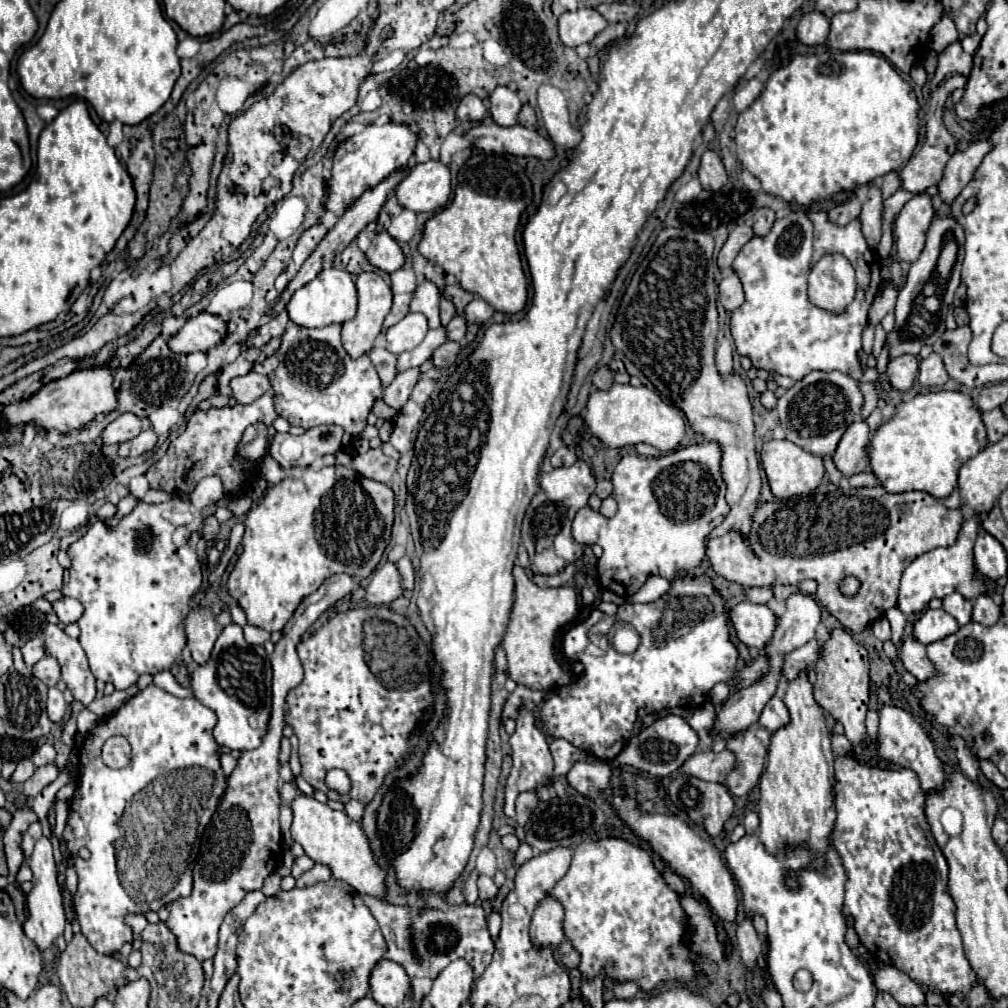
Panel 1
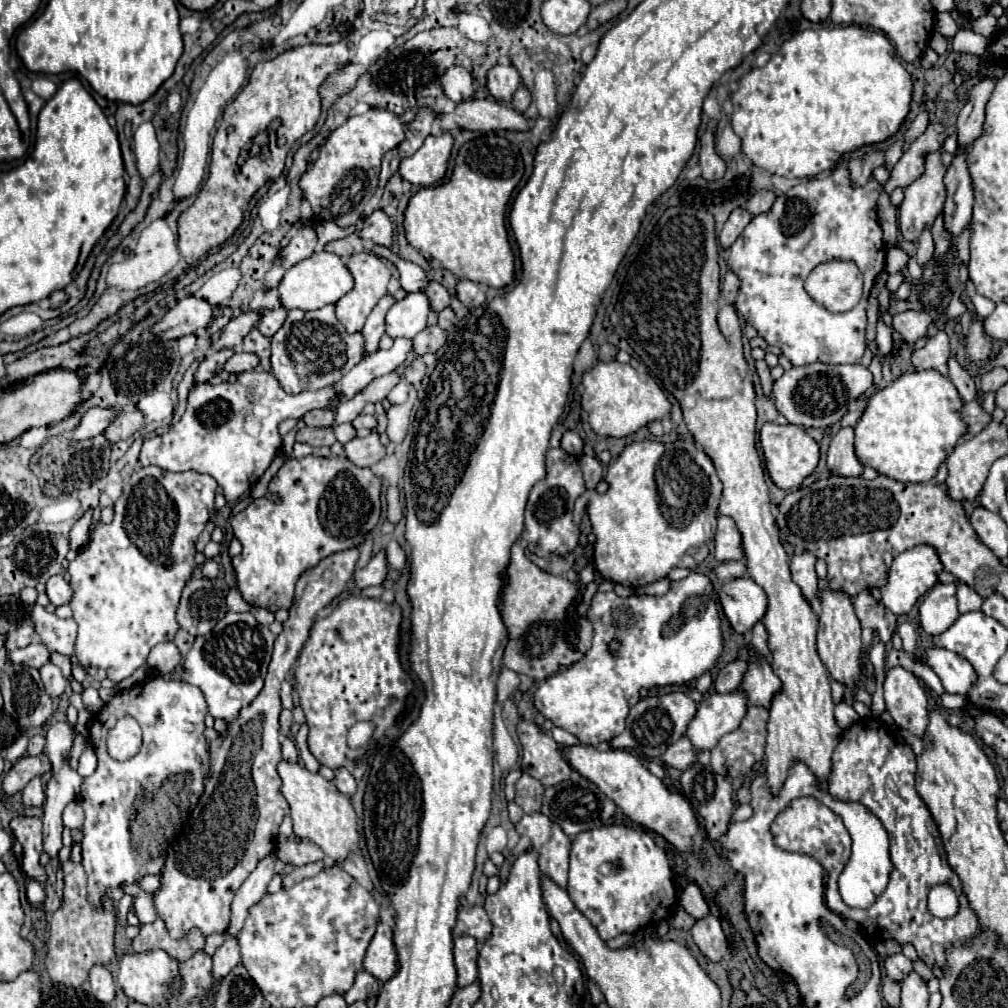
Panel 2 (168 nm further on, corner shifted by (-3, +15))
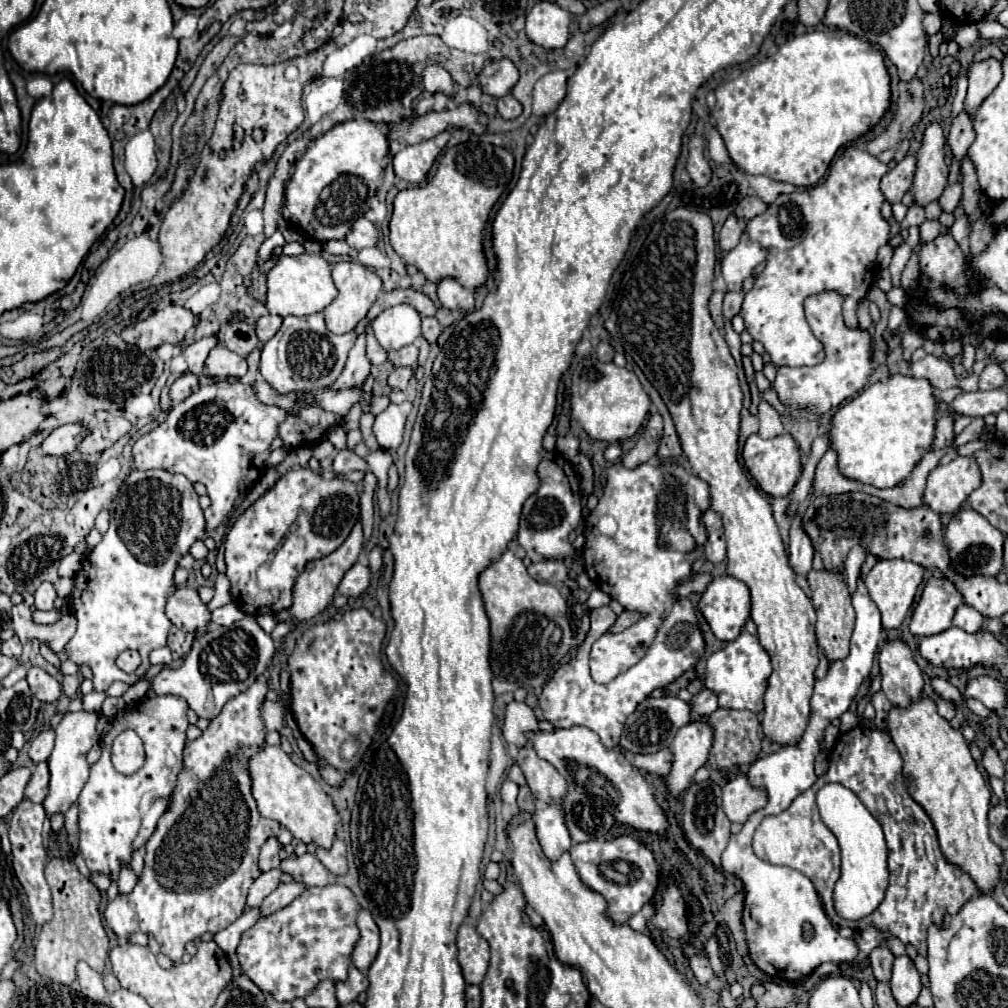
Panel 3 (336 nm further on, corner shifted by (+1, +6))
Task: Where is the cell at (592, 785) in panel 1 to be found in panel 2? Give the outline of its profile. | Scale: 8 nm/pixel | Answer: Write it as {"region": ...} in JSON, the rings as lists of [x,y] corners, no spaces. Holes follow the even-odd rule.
{"region":[[[553,728],[553,730],[551,730],[551,736],[555,738],[555,742],[559,742],[559,744],[563,744],[563,746],[577,746],[577,744],[581,744],[573,734],[565,732],[563,728]]]}

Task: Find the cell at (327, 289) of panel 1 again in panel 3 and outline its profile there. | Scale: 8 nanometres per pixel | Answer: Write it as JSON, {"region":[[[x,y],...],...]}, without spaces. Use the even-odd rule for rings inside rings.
{"region":[[[303,253],[295,257],[279,255],[275,265],[267,271],[267,303],[273,315],[311,315],[323,311],[337,297],[337,287],[331,279],[331,265],[317,253]]]}

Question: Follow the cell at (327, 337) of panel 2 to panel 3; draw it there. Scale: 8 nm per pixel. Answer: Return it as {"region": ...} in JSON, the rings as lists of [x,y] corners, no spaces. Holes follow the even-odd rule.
{"region":[[[313,313],[305,317],[285,317],[281,329],[269,339],[261,349],[261,365],[259,371],[263,379],[279,393],[291,391],[317,391],[329,387],[345,367],[347,353],[353,347],[357,335],[343,333],[333,335],[323,321],[323,313]]]}

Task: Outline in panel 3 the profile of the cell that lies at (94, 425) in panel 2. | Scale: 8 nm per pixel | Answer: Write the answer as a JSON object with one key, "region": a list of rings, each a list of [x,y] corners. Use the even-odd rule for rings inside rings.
{"region":[[[71,423],[71,425],[61,425],[57,429],[53,429],[41,443],[41,453],[43,455],[65,455],[65,453],[73,453],[81,439],[85,437],[85,433],[89,433],[87,427],[79,425],[79,423]]]}

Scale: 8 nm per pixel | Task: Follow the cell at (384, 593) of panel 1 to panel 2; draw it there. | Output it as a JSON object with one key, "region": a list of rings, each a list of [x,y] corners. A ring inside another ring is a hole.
{"region":[[[379,550],[363,570],[355,570],[355,584],[357,584],[359,588],[381,586],[383,580],[387,578],[387,570],[389,570],[389,568],[387,568],[385,550]]]}

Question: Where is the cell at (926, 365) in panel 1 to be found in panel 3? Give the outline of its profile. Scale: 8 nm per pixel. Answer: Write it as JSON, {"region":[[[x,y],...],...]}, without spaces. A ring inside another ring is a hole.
{"region":[[[993,339],[982,340],[986,357],[983,361],[974,363],[972,374],[965,379],[957,379],[957,377],[955,377],[953,367],[951,367],[951,363],[949,363],[947,359],[943,359],[943,357],[933,357],[933,355],[927,355],[925,359],[915,361],[915,363],[911,365],[911,373],[913,373],[913,377],[923,377],[923,379],[927,379],[935,389],[959,387],[964,391],[977,391],[979,374],[985,368],[985,365],[991,362],[990,357],[995,345],[996,341],[993,341]]]}

